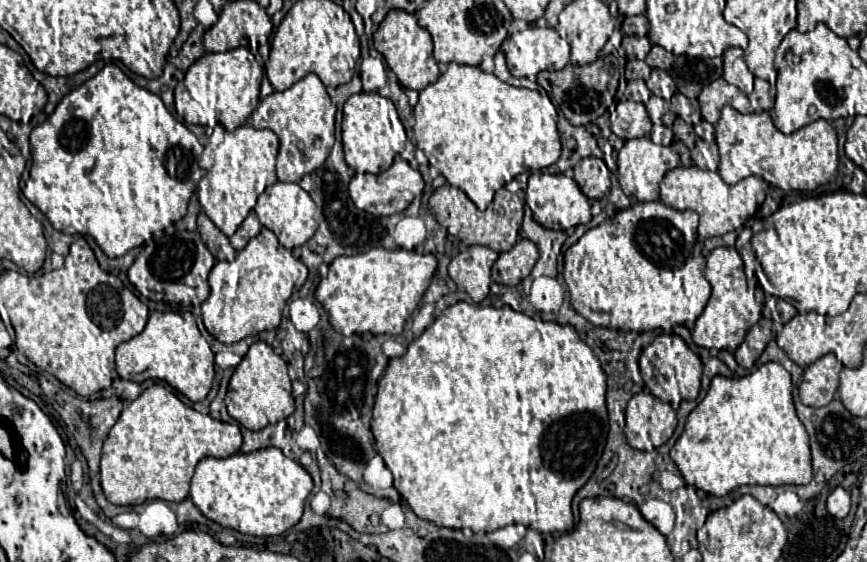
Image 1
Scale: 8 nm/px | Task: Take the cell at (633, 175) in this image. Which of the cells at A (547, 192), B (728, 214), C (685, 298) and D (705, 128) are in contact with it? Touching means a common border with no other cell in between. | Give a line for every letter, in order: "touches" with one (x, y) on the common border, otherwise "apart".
A: apart
B: touches (663, 179)
C: touches (646, 201)
D: apart

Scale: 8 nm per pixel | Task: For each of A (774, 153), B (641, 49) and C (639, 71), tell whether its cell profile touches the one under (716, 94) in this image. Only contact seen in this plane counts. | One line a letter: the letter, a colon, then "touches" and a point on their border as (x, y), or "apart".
A: touches (733, 108)
B: apart
C: apart

